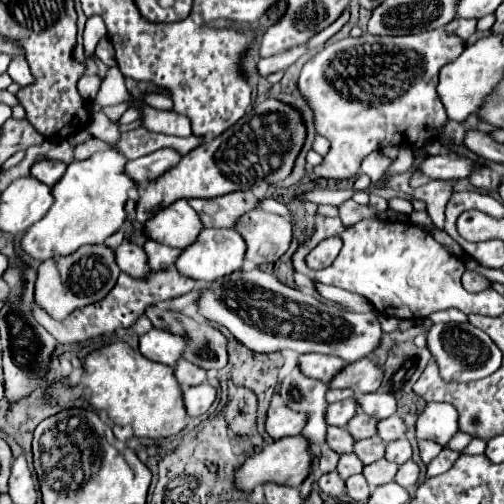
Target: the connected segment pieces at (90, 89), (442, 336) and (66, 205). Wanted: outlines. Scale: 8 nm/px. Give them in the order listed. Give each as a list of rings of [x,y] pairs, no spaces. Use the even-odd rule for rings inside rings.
[[[81,76],[79,82],[77,82],[79,94],[81,94],[85,100],[89,100],[89,102],[95,98],[99,86],[101,86],[101,78],[99,78],[99,76]]]
[[[469,322],[463,324],[433,324],[427,332],[427,348],[433,354],[439,374],[447,382],[471,382],[493,374],[501,366],[501,350],[493,340]]]
[[[115,150],[97,152],[89,160],[71,162],[65,176],[53,186],[53,206],[45,218],[33,224],[21,238],[21,250],[33,260],[45,262],[57,256],[69,256],[85,244],[103,244],[103,240],[115,234],[125,222],[125,202],[129,190],[135,184],[123,174],[125,156],[115,154]]]

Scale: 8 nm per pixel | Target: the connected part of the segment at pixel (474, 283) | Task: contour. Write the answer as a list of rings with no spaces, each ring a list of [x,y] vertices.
[[[467,270],[467,272],[463,274],[463,286],[465,286],[465,290],[469,290],[469,292],[481,292],[481,290],[491,288],[491,280],[487,280],[487,278],[485,278],[483,274],[479,274],[479,272]]]

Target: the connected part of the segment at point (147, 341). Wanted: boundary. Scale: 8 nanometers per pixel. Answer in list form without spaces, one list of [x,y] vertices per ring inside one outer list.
[[[151,328],[147,334],[139,336],[139,352],[149,360],[167,366],[175,366],[177,358],[181,358],[183,348],[185,348],[185,338],[165,330]]]

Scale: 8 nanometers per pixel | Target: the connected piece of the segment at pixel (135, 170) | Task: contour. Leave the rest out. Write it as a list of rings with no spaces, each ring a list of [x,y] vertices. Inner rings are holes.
[[[163,148],[157,150],[153,154],[141,156],[133,162],[127,162],[125,166],[125,174],[135,182],[135,184],[145,184],[147,180],[153,180],[157,176],[163,174],[163,170],[169,170],[171,166],[175,166],[179,162],[179,154],[171,148]]]

